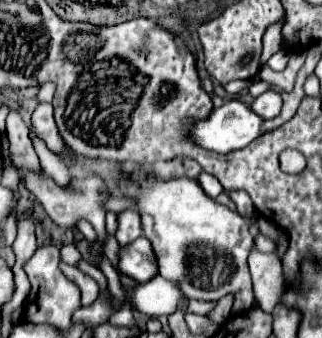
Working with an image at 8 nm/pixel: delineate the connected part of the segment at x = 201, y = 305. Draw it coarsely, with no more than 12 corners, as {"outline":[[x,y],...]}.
{"outline":[[190,299],[188,311],[208,315],[216,303]]}

